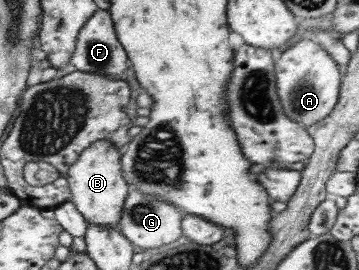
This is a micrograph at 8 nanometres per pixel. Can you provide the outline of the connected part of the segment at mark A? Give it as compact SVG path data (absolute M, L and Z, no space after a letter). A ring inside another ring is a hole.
M302 39L290 45L277 63L277 86L285 113L302 126L310 127L324 121L338 105L343 75L340 66L329 51L315 39Z

